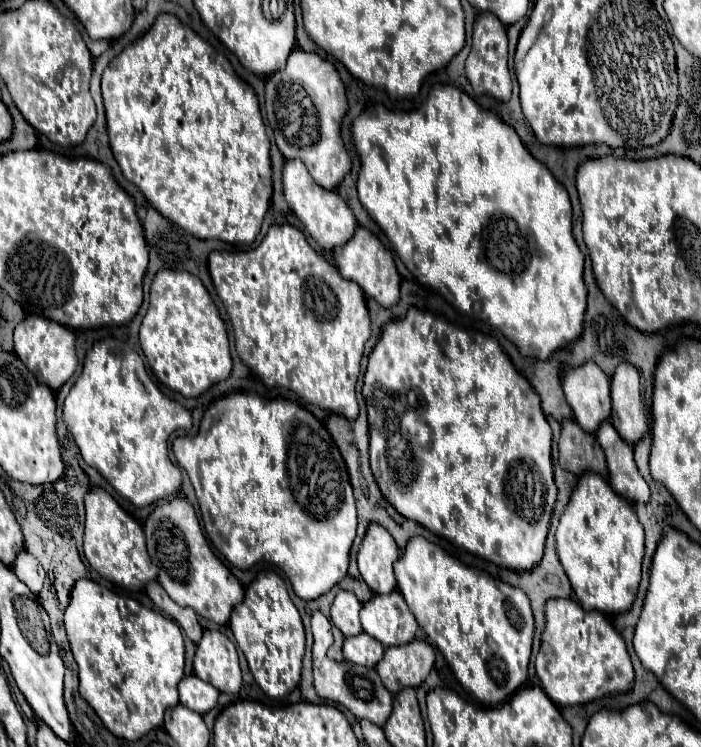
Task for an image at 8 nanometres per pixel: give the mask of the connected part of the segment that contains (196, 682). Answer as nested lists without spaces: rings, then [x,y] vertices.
[[[196,675],[184,677],[178,685],[178,691],[180,703],[196,713],[208,713],[218,701],[218,691],[210,683],[198,679]]]

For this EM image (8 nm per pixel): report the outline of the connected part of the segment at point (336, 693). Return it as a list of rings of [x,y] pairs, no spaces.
[[[320,611],[312,613],[312,633],[314,633],[314,687],[316,687],[316,693],[324,699],[344,705],[354,717],[368,719],[374,725],[384,727],[384,723],[392,711],[392,695],[382,685],[378,673],[374,669],[352,665],[348,661],[338,663],[338,661],[328,659],[326,651],[332,643],[332,623]]]

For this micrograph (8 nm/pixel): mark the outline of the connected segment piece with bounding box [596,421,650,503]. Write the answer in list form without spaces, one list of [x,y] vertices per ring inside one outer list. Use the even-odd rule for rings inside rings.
[[[610,421],[600,425],[596,433],[598,443],[606,453],[606,463],[610,471],[610,485],[620,493],[620,497],[634,503],[648,503],[650,489],[648,483],[640,477],[634,463],[634,449],[620,439]]]

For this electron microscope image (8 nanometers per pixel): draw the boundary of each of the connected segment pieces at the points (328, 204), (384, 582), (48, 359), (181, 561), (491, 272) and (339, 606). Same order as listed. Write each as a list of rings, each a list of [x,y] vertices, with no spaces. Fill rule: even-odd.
[[[298,159],[286,161],[282,183],[284,183],[284,195],[286,195],[290,209],[304,223],[304,227],[308,229],[312,239],[322,249],[340,247],[352,237],[352,233],[356,231],[356,225],[358,225],[352,209],[344,203],[344,199],[336,191],[326,191],[320,185],[316,185],[316,181],[312,179],[312,175],[308,173],[308,169],[304,167],[302,161],[298,161]]]
[[[370,523],[358,551],[358,569],[374,593],[392,593],[396,577],[392,571],[400,549],[392,535],[378,523]]]
[[[28,315],[22,323],[14,329],[14,351],[20,361],[36,375],[36,379],[48,385],[52,391],[60,389],[76,371],[76,347],[74,347],[74,331],[56,323],[48,321],[40,315]]]
[[[172,497],[150,513],[144,523],[148,555],[158,567],[158,581],[172,601],[182,607],[192,607],[200,617],[214,623],[228,623],[232,609],[244,599],[244,587],[230,569],[212,553],[202,535],[194,507],[184,497]]]
[[[436,85],[430,91],[430,99],[424,103],[422,109],[412,113],[394,113],[388,111],[384,105],[372,105],[356,117],[352,125],[352,135],[356,149],[362,159],[362,169],[358,175],[358,197],[360,203],[366,207],[368,215],[382,227],[386,237],[390,239],[394,251],[400,255],[402,263],[408,271],[422,283],[436,289],[450,305],[464,313],[472,313],[482,321],[488,321],[492,327],[500,329],[508,341],[512,341],[518,351],[526,357],[534,359],[548,359],[554,351],[564,349],[580,337],[580,329],[584,329],[584,313],[586,313],[586,285],[582,279],[582,265],[584,255],[578,249],[574,235],[572,235],[572,207],[566,189],[562,183],[550,175],[546,165],[536,161],[528,149],[522,145],[520,137],[516,135],[514,127],[506,125],[494,113],[478,107],[464,91],[452,85]]]
[[[338,591],[332,607],[330,607],[330,621],[344,633],[344,637],[358,635],[362,631],[360,625],[360,601],[350,591]]]

